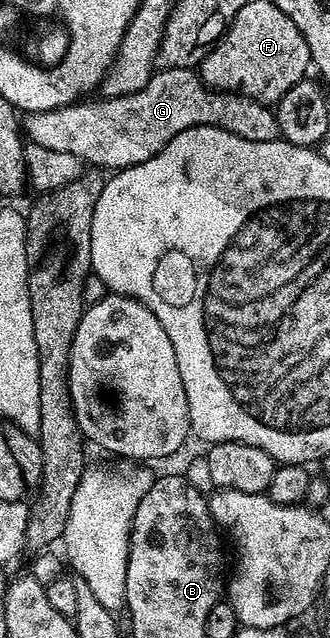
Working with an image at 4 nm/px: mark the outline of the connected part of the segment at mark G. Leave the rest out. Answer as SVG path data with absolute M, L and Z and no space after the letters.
M163 69L154 72L147 87L139 91L122 97L93 100L82 99L72 105L64 105L51 111L24 114L24 136L34 145L48 147L50 151L67 151L78 157L86 166L96 167L102 171L120 171L143 163L151 159L151 155L158 153L164 145L171 143L175 135L200 125L210 125L231 135L239 135L239 139L251 139L255 143L267 143L281 137L276 112L270 106L253 101L250 97L243 97L239 93L223 93L208 89L193 69Z

